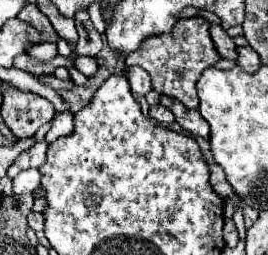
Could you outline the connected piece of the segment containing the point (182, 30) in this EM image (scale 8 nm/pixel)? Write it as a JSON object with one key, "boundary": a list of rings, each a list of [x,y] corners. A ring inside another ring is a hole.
{"boundary":[[[204,18],[178,20],[174,24],[174,30],[170,30],[170,34],[148,38],[146,42],[142,42],[142,50],[134,50],[134,54],[128,54],[126,66],[132,64],[142,66],[150,74],[152,88],[158,94],[172,96],[180,100],[186,108],[196,108],[198,106],[196,80],[208,66],[214,66],[220,60],[220,54],[214,50],[214,42],[208,34],[208,28],[210,24]]]}

